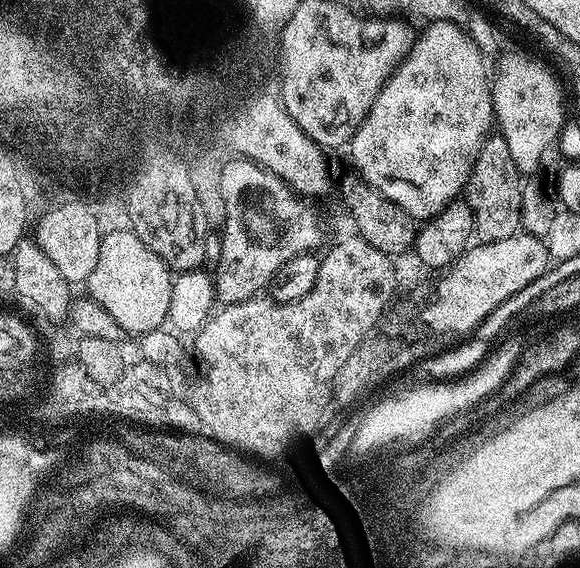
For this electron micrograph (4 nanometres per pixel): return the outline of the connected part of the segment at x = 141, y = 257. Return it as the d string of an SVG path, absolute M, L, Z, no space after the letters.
M120 230L106 231L99 246L99 262L87 281L88 299L115 318L126 334L146 334L160 329L169 319L174 277L171 269L135 235Z

